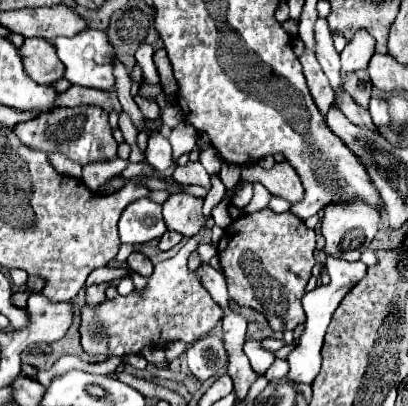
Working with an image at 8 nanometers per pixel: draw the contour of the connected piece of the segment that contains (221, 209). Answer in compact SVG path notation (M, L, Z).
M228 189L226 191L226 195L224 195L224 199L216 205L216 225L218 227L222 227L222 229L226 229L230 223L232 223L232 217L228 215L228 205L230 205L230 195L234 193L234 189Z

